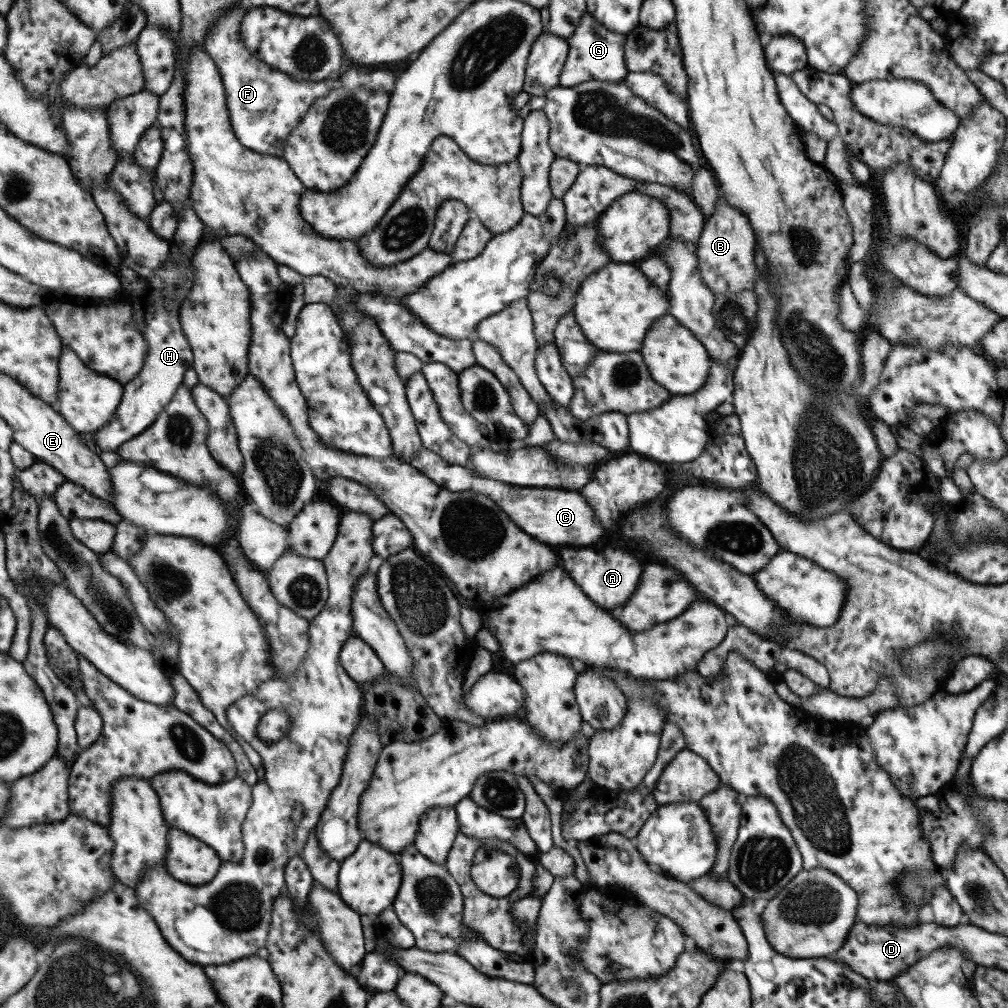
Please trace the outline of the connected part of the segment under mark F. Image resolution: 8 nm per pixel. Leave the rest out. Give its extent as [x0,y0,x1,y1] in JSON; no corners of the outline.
[202,6,336,158]

